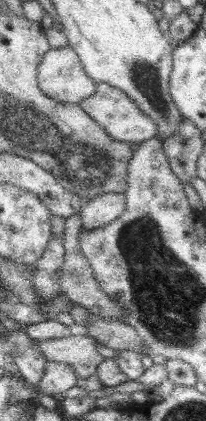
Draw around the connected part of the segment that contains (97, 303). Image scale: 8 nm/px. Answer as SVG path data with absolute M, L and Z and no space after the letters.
M73 214L64 218L64 262L62 268L58 272L58 287L73 304L84 307L87 312L95 314L100 318L113 318L115 320L124 321L126 313L120 303L115 303L113 299L109 299L106 293L98 287L97 282L92 274L92 269L87 263L85 256L81 253L78 246L78 233L82 229L79 214Z

